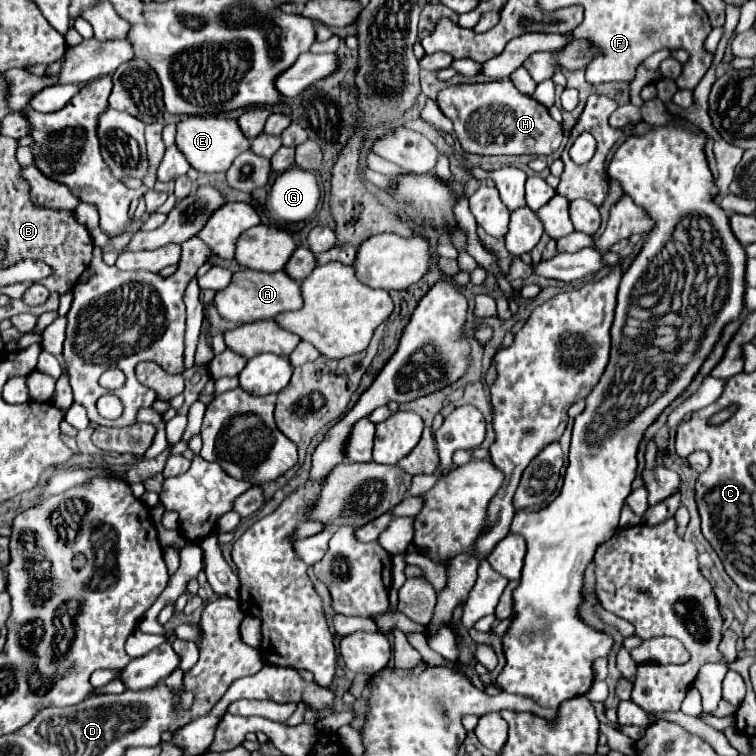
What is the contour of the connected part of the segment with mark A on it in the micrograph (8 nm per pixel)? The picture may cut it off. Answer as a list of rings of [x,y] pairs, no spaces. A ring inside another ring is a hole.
[[[237,271],[233,273],[231,283],[215,293],[213,305],[217,307],[219,315],[227,321],[235,323],[251,323],[251,321],[261,321],[261,319],[273,319],[275,315],[283,311],[295,311],[303,307],[301,299],[301,289],[299,283],[287,277],[283,271],[275,273],[261,273],[261,271]]]

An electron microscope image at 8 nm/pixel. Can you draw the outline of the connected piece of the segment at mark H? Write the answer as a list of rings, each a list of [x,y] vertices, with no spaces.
[[[511,79],[479,83],[479,85],[453,85],[437,95],[437,103],[445,117],[453,121],[455,135],[465,153],[517,153],[517,155],[553,155],[561,145],[561,125],[551,119],[545,105],[529,95],[523,95]]]

